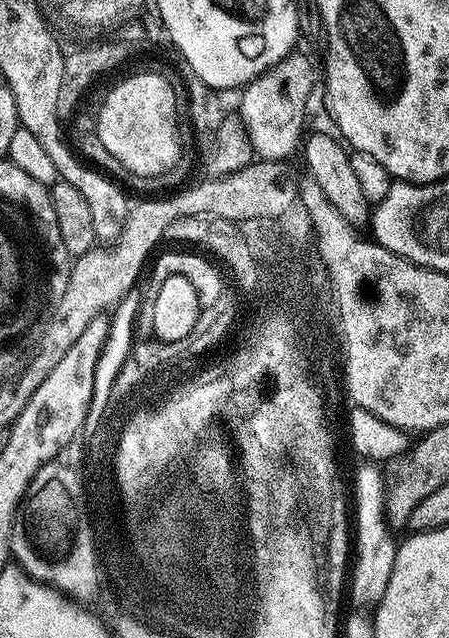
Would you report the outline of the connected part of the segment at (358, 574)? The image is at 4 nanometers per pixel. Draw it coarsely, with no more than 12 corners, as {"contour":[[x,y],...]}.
{"contour":[[380,467],[351,480],[357,538],[347,595],[373,610],[387,594],[398,541],[385,523]]}

